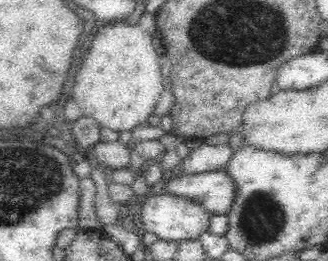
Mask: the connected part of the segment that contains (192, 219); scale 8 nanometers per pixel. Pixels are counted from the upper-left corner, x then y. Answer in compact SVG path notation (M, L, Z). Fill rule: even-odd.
M177 194L153 195L143 201L141 207L141 223L147 232L154 233L159 239L177 243L201 238L209 232L211 217L214 213L207 210L203 203L195 198L183 197Z

